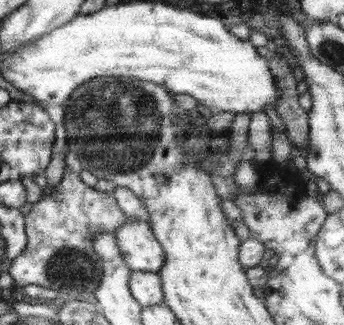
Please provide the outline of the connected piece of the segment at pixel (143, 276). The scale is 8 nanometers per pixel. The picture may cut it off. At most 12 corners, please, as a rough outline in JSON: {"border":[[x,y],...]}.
{"border":[[132,270],[129,288],[141,308],[164,302],[156,272]]}

